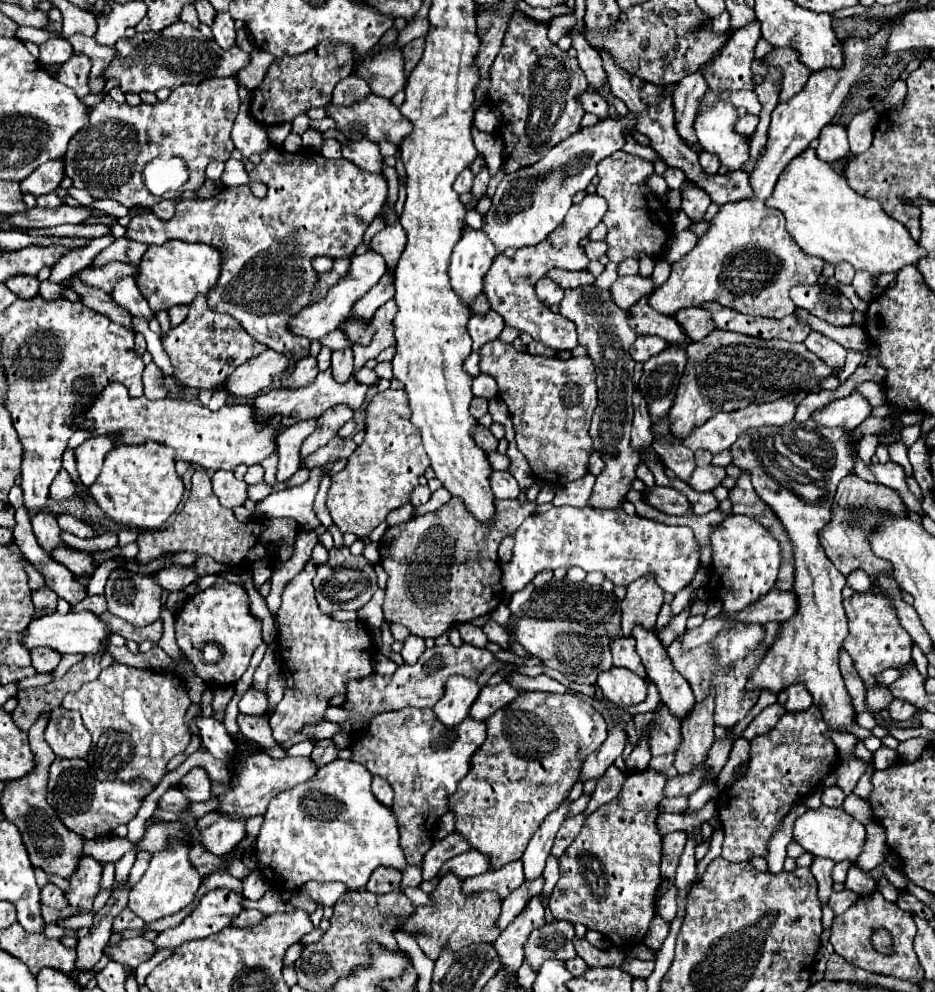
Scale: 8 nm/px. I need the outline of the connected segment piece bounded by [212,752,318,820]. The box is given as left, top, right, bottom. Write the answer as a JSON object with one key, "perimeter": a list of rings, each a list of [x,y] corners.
{"perimeter":[[[254,752],[244,760],[236,784],[212,782],[212,798],[218,800],[216,812],[222,812],[224,816],[238,818],[238,820],[264,814],[270,800],[276,794],[280,794],[280,792],[284,792],[284,790],[288,790],[296,784],[302,784],[302,782],[310,780],[316,772],[318,772],[318,768],[314,766],[314,762],[310,758],[290,758],[290,756],[286,756],[282,760],[276,760],[276,758],[270,758],[264,752]]]}

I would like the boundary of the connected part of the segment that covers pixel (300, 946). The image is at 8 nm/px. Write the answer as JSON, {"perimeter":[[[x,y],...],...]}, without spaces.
{"perimeter":[[[298,942],[298,944],[292,944],[290,948],[288,948],[288,952],[286,952],[286,956],[284,956],[284,964],[286,966],[290,966],[290,964],[294,964],[298,958],[300,958],[300,954],[302,954],[302,950],[304,950],[304,942]]]}

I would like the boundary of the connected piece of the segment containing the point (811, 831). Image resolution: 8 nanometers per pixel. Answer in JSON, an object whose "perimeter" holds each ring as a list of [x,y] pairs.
{"perimeter":[[[828,806],[808,810],[796,820],[792,830],[792,840],[798,842],[806,852],[820,858],[830,858],[834,862],[842,862],[842,860],[856,862],[858,854],[862,852],[864,838],[866,838],[864,824],[854,820],[848,812],[844,812],[844,808],[828,808]]]}

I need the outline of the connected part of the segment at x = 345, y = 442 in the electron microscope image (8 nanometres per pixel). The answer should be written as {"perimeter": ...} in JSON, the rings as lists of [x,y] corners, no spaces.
{"perimeter":[[[336,436],[334,440],[330,440],[330,444],[318,448],[318,452],[312,452],[312,456],[308,456],[308,460],[302,460],[302,466],[312,470],[312,468],[326,468],[328,464],[348,458],[352,452],[356,450],[356,444],[352,442],[352,438],[340,438]]]}

